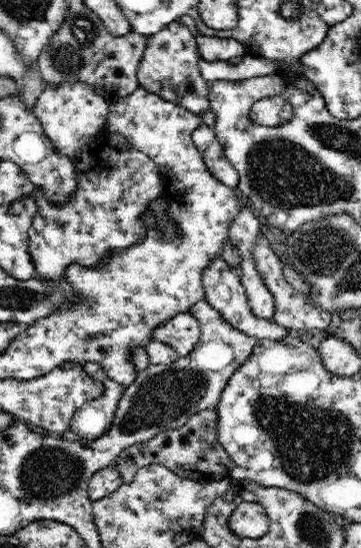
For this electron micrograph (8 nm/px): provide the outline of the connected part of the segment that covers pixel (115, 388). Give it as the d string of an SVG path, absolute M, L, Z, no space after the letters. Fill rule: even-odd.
M85 363L82 367L87 374L102 381L104 393L102 397L87 401L77 409L71 420L70 430L78 434L81 439L94 441L111 428L119 399L126 386L106 377L100 364Z

